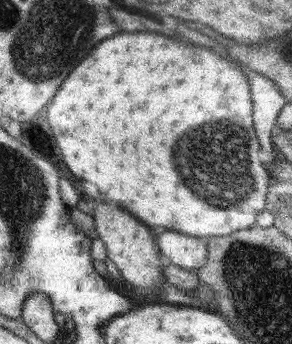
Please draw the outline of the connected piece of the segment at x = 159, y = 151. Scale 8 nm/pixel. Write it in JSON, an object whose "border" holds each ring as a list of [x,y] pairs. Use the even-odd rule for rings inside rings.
{"border":[[[135,32],[135,34],[115,34],[103,42],[99,42],[87,58],[81,60],[81,64],[69,74],[69,78],[59,86],[53,102],[45,108],[47,120],[53,128],[57,146],[61,150],[61,160],[65,162],[67,170],[99,188],[101,194],[105,194],[109,200],[123,206],[127,212],[131,212],[135,218],[139,218],[143,224],[152,228],[163,228],[177,231],[192,237],[209,238],[229,236],[235,230],[251,228],[256,224],[257,214],[266,209],[267,188],[271,184],[271,174],[257,158],[259,142],[253,130],[251,114],[254,104],[251,100],[251,85],[248,76],[241,72],[231,60],[225,60],[223,56],[215,54],[209,48],[195,46],[181,42],[179,38],[169,38],[163,34],[153,32]]]}

